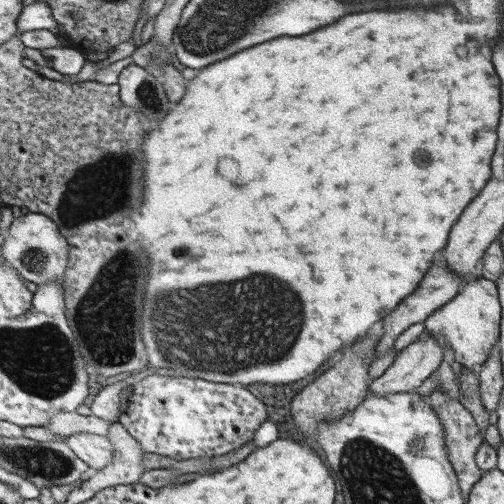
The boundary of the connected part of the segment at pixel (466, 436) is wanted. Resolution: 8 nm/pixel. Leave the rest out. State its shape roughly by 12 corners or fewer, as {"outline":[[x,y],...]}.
{"outline":[[446,391],[427,399],[445,424],[446,448],[467,503],[484,473],[484,442],[459,399]]}

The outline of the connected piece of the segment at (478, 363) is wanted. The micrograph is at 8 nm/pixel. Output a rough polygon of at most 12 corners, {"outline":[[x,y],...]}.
{"outline":[[474,278],[425,320],[477,372],[500,336],[497,283]]}

